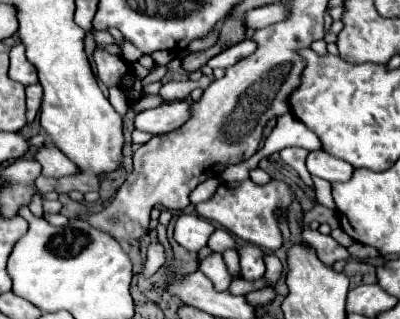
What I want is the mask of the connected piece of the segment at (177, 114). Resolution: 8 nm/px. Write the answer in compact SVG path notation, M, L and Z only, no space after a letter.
M163 102L153 110L139 112L135 116L135 128L149 134L167 134L177 130L189 118L189 102Z

